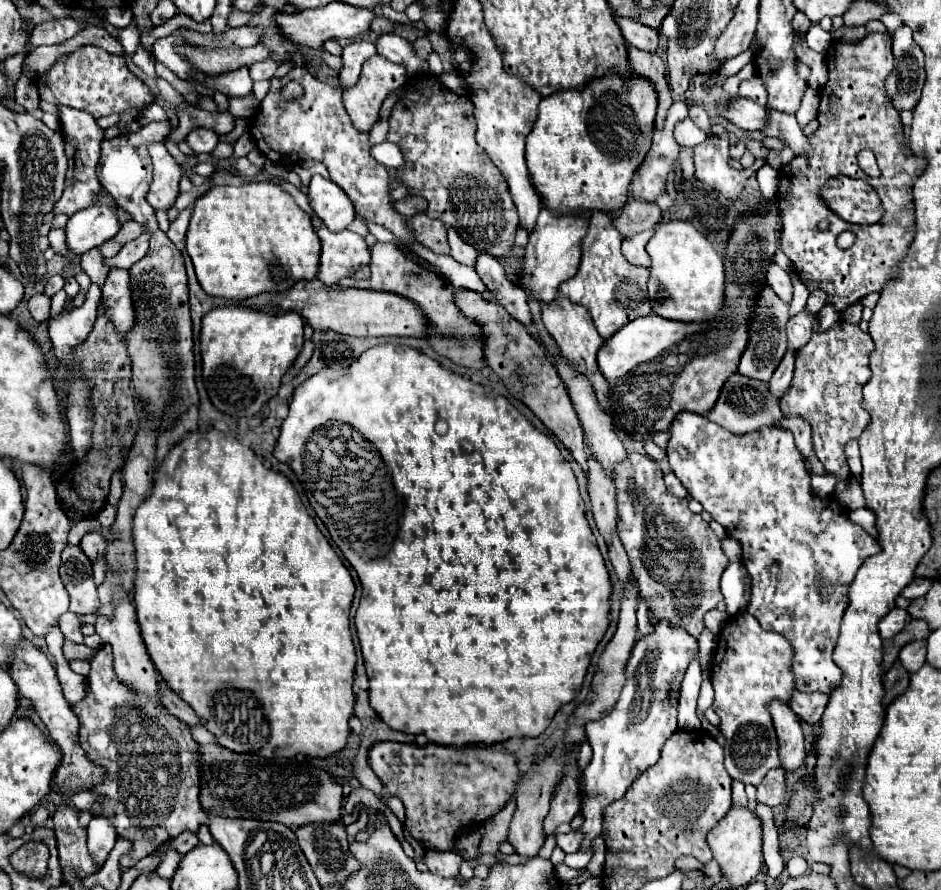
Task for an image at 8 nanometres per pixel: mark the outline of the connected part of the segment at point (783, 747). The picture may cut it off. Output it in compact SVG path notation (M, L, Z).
M772 702L768 710L774 720L774 728L780 742L780 760L784 770L796 770L804 762L804 736L800 730L798 716L790 710L786 702Z

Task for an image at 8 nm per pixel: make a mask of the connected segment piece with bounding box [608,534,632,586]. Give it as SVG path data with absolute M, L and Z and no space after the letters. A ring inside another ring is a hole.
M616 534L610 538L610 544L608 544L608 554L610 554L610 562L612 562L614 572L618 574L620 584L622 584L622 586L626 586L628 578L632 576L632 572L630 572L630 562L628 562L626 550L624 550L624 546L622 546L622 542L620 542L620 538L618 538Z

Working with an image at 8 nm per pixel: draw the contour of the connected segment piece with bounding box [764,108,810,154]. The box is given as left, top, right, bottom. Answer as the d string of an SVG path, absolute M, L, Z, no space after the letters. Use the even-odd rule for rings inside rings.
M768 108L768 128L764 128L764 134L782 140L794 150L794 154L804 154L810 150L810 142L802 134L802 128L798 126L794 114L780 114Z

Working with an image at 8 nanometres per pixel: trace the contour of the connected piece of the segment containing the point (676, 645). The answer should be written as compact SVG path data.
M648 616L650 624L654 626L654 632L646 634L644 640L636 642L636 648L632 650L632 656L628 660L626 666L626 684L622 688L622 694L618 698L618 702L614 704L612 712L608 716L604 716L598 722L590 722L586 726L586 736L588 736L588 744L592 746L592 762L586 766L586 770L582 772L582 780L584 780L584 800L582 800L582 814L584 814L584 826L582 832L584 836L588 836L588 840L584 840L580 850L588 850L592 840L596 836L600 836L602 832L602 810L612 802L624 796L624 792L630 788L630 784L650 766L654 766L660 760L660 750L664 746L664 742L678 730L678 698L680 698L680 682L684 678L684 672L688 668L688 664L698 656L698 642L696 638L688 636L688 632L684 632L682 628L672 628L672 624L668 624L668 620L656 620L654 616Z

